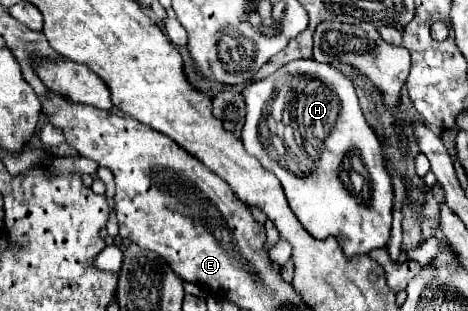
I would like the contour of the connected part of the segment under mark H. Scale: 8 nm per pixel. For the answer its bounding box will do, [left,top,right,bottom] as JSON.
[242,60,394,256]

